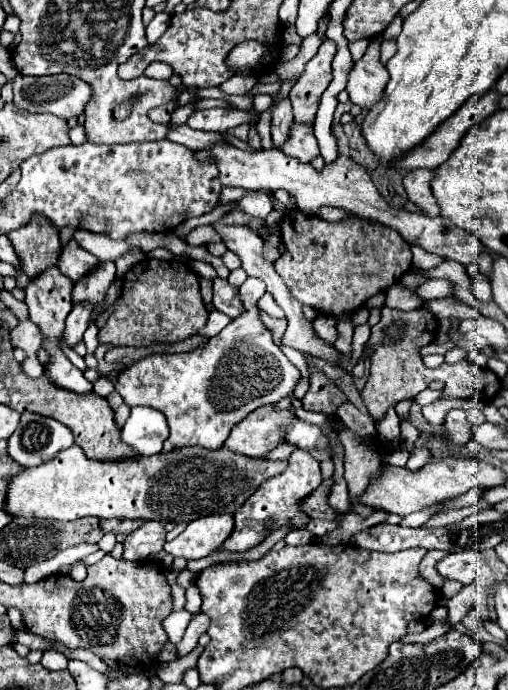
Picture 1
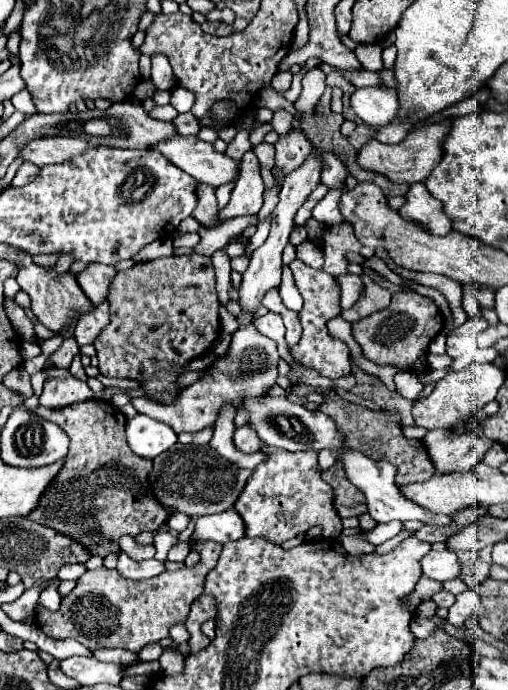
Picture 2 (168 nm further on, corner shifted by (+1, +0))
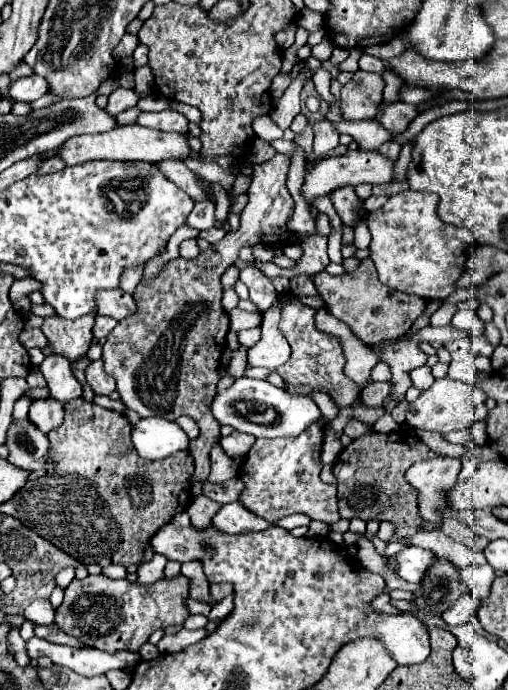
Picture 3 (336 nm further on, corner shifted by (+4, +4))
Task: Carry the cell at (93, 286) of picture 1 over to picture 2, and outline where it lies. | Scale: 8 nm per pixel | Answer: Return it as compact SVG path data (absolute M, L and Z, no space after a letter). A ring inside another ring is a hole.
M106 303L94 305L92 313L82 313L76 327L74 327L74 337L78 345L88 345L94 343L96 337L102 333L102 329L110 323L110 311Z

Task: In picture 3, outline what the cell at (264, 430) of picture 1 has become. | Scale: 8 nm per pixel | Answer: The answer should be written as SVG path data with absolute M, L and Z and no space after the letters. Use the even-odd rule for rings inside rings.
M231 433L229 437L223 437L221 439L221 447L223 451L233 457L233 455L247 455L247 451L251 449L251 445L255 443L255 437L253 435L247 435L247 433Z

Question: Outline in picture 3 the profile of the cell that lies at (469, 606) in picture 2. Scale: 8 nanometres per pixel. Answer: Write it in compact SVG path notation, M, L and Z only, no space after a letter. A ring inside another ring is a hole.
M463 591L463 595L443 613L443 621L447 625L465 625L479 607L479 599L475 599L469 591Z

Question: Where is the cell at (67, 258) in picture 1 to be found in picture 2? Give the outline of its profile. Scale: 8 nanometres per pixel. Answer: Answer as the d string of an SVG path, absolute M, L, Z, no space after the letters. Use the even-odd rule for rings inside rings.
M92 263L76 279L92 303L104 303L108 301L108 291L114 275L116 275L114 267Z

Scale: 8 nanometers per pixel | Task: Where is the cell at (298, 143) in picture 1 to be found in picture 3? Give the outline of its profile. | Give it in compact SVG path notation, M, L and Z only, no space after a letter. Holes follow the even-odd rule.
M351 185L339 187L339 189L331 191L331 193L329 193L329 199L333 201L333 207L335 207L335 211L339 213L341 221L347 223L347 225L351 225L351 227L355 225L355 219L365 213L365 211L361 209L361 203L363 203L363 201L355 195L355 191L353 191Z

